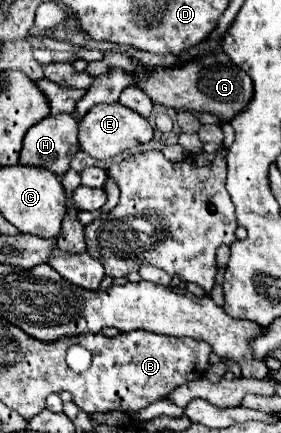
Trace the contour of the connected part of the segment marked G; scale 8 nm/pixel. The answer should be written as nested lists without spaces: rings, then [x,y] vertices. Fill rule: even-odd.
[[[218,50],[216,54],[202,56],[200,64],[188,62],[188,64],[174,66],[174,68],[160,68],[160,66],[150,68],[150,66],[144,66],[138,60],[130,58],[128,54],[106,52],[102,60],[88,62],[86,74],[96,78],[100,74],[106,74],[112,68],[124,68],[128,72],[134,72],[138,88],[142,88],[154,104],[162,104],[162,106],[168,106],[174,110],[212,112],[212,114],[218,114],[222,120],[228,120],[228,118],[232,118],[232,114],[240,112],[252,98],[252,80],[248,80],[248,74],[240,72],[240,68],[236,68],[228,60],[228,54],[222,50]],[[198,72],[200,72],[200,90],[198,90]]]

